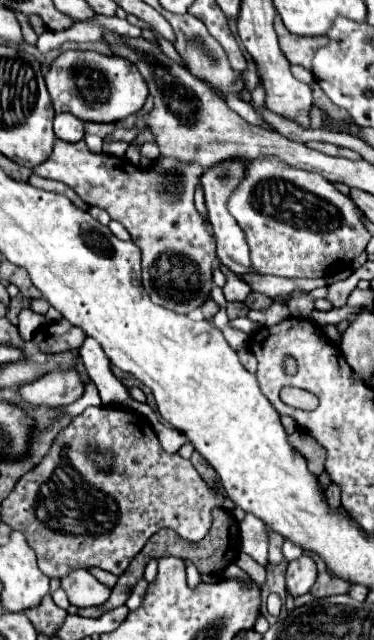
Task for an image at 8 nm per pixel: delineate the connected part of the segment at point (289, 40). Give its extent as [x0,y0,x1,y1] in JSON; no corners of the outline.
[275,16,327,70]

